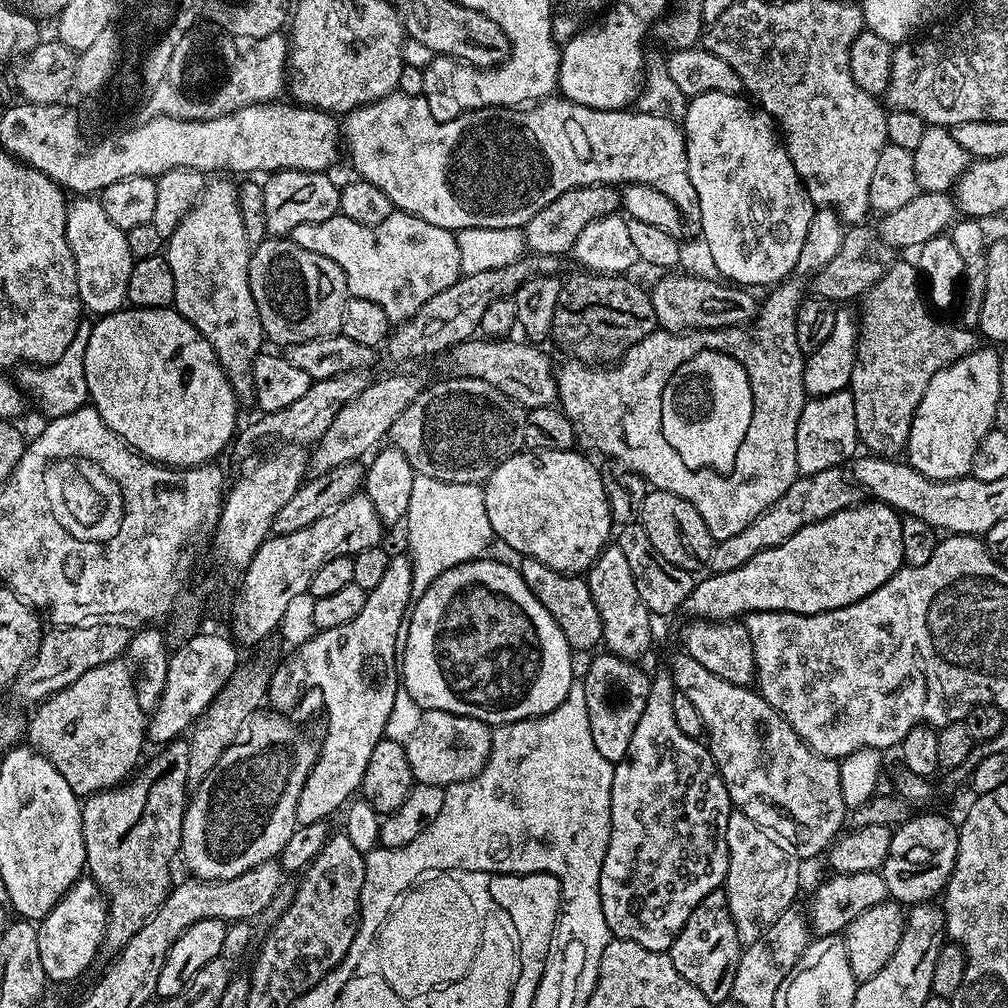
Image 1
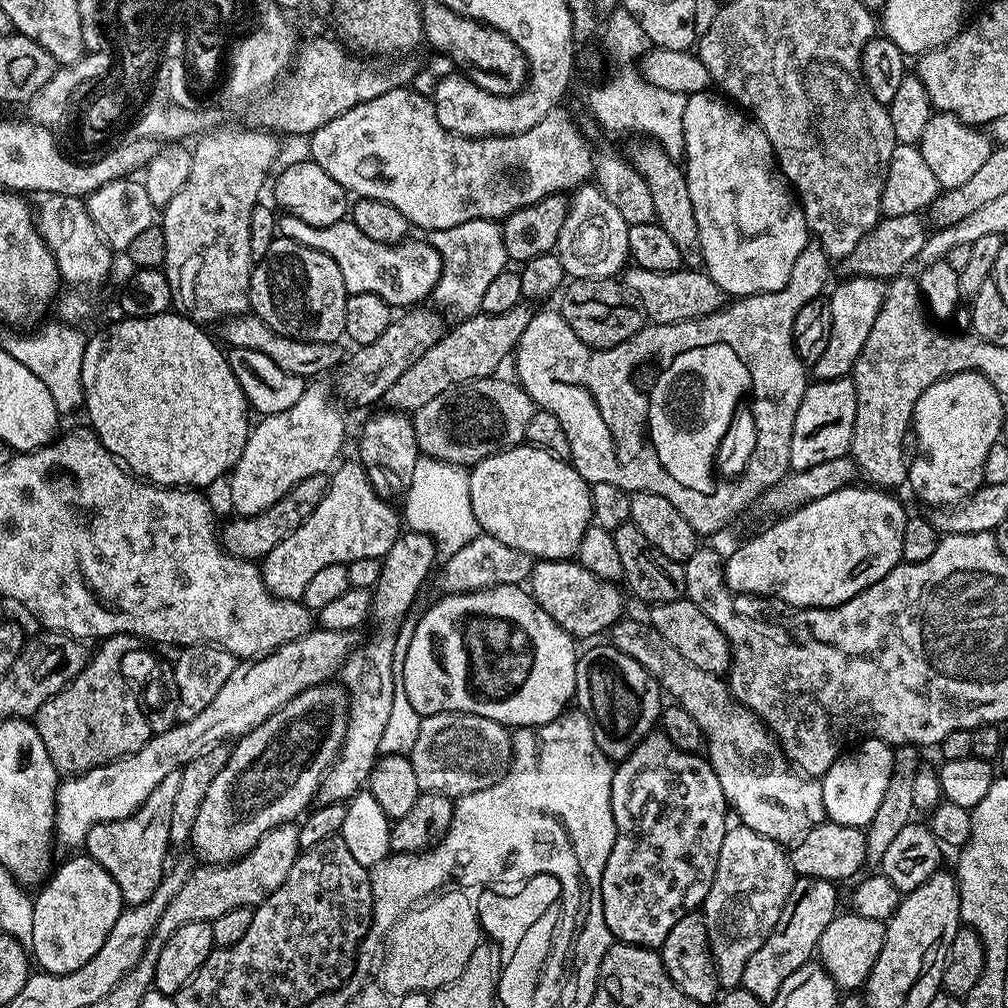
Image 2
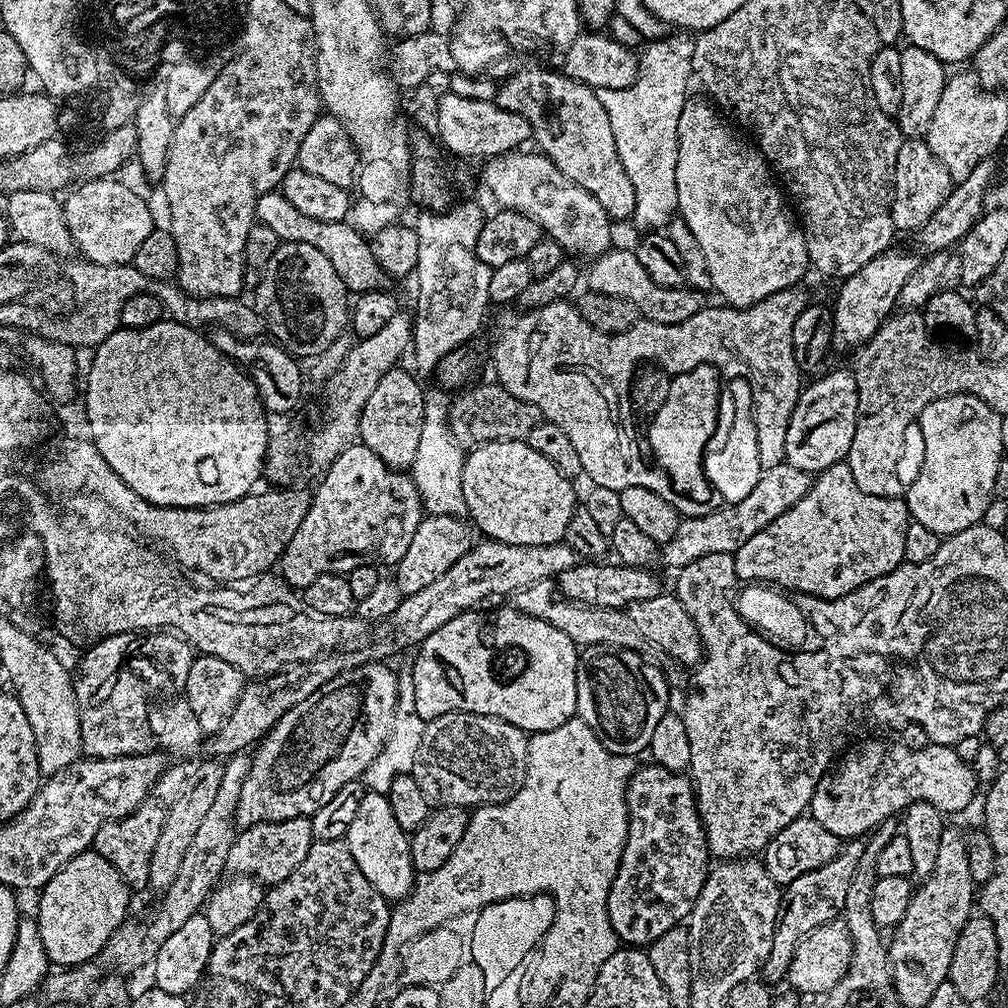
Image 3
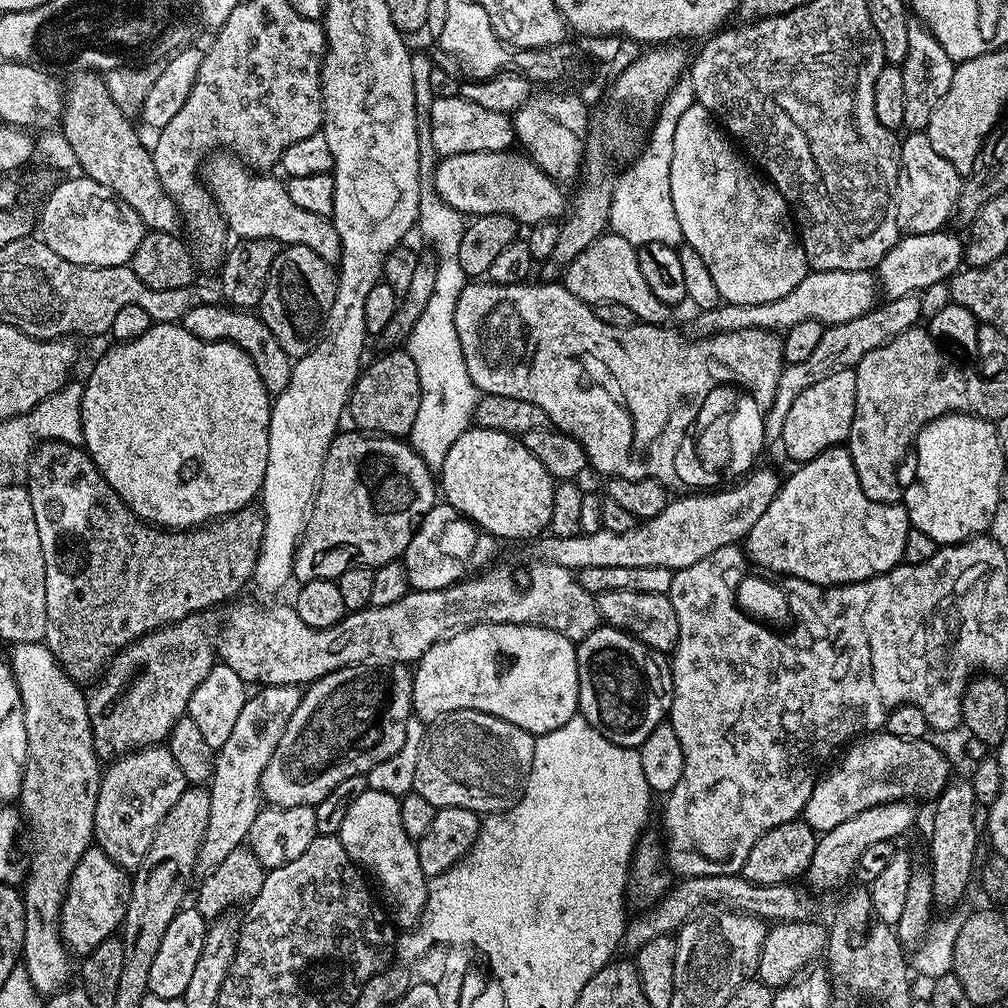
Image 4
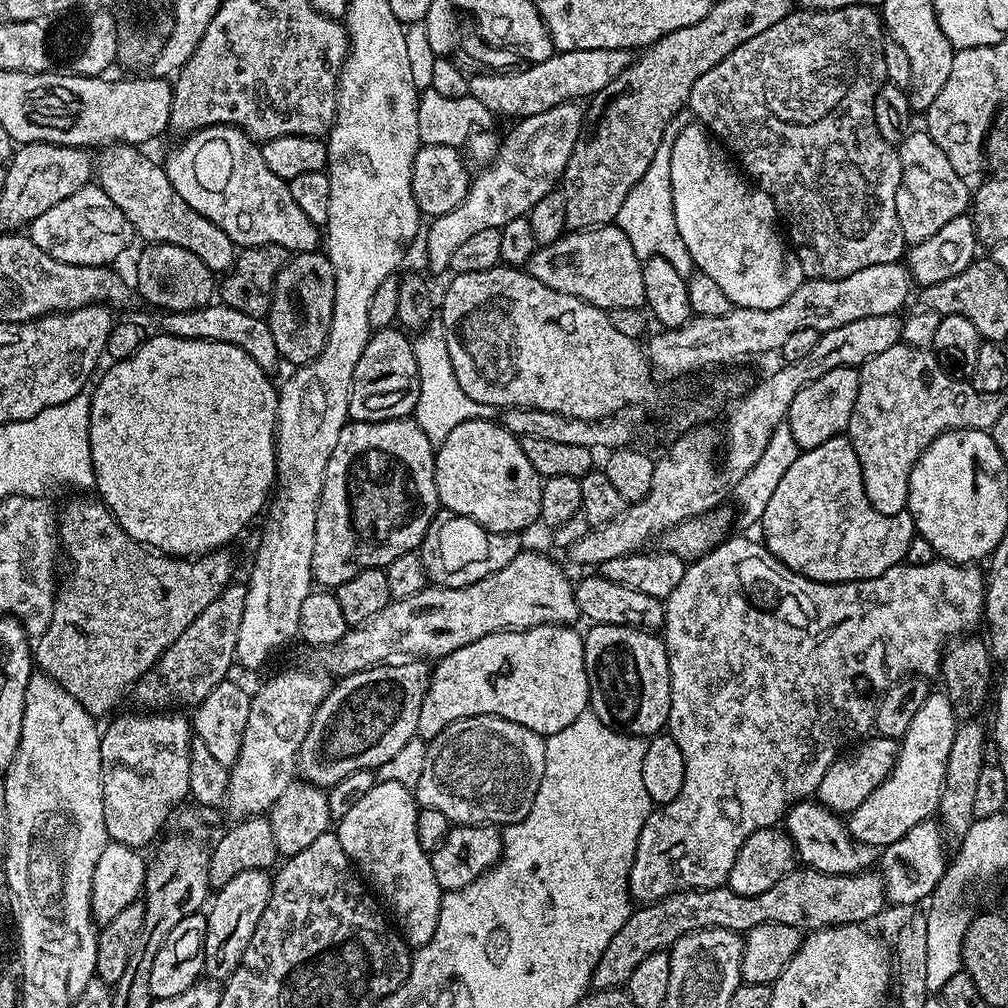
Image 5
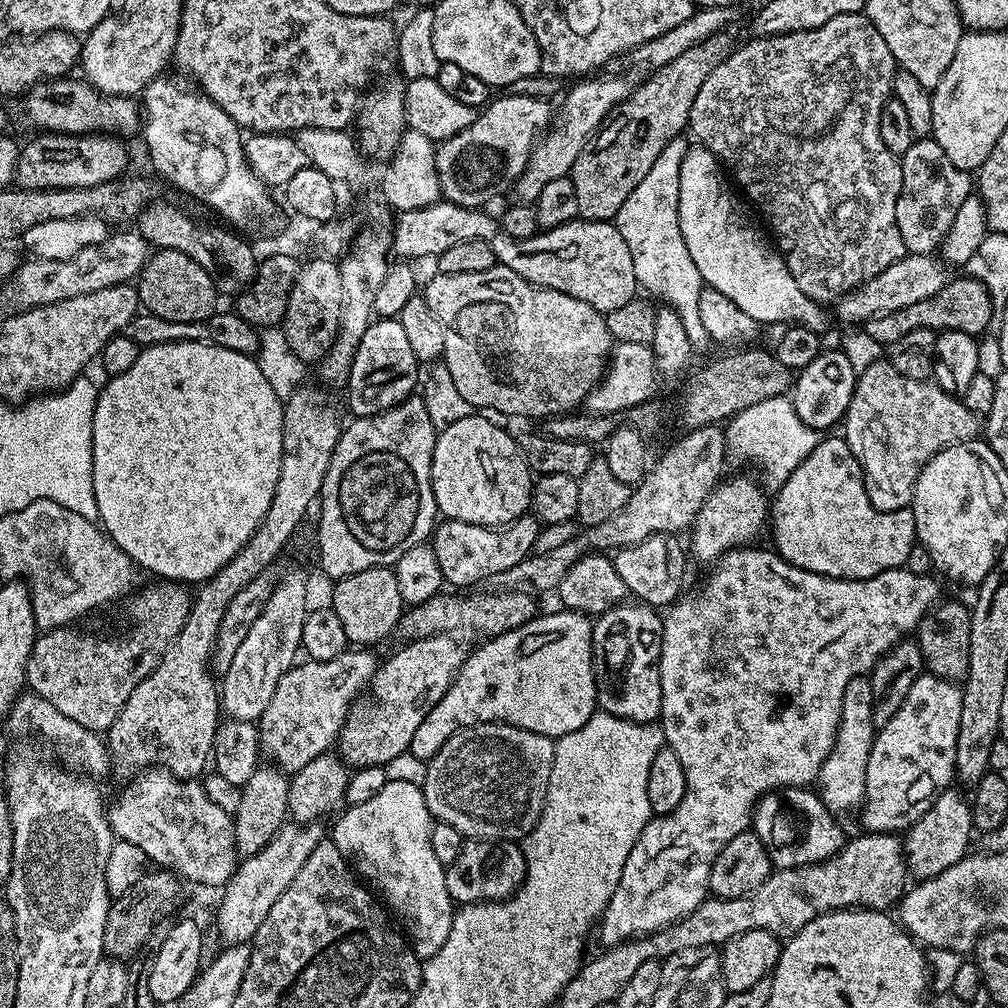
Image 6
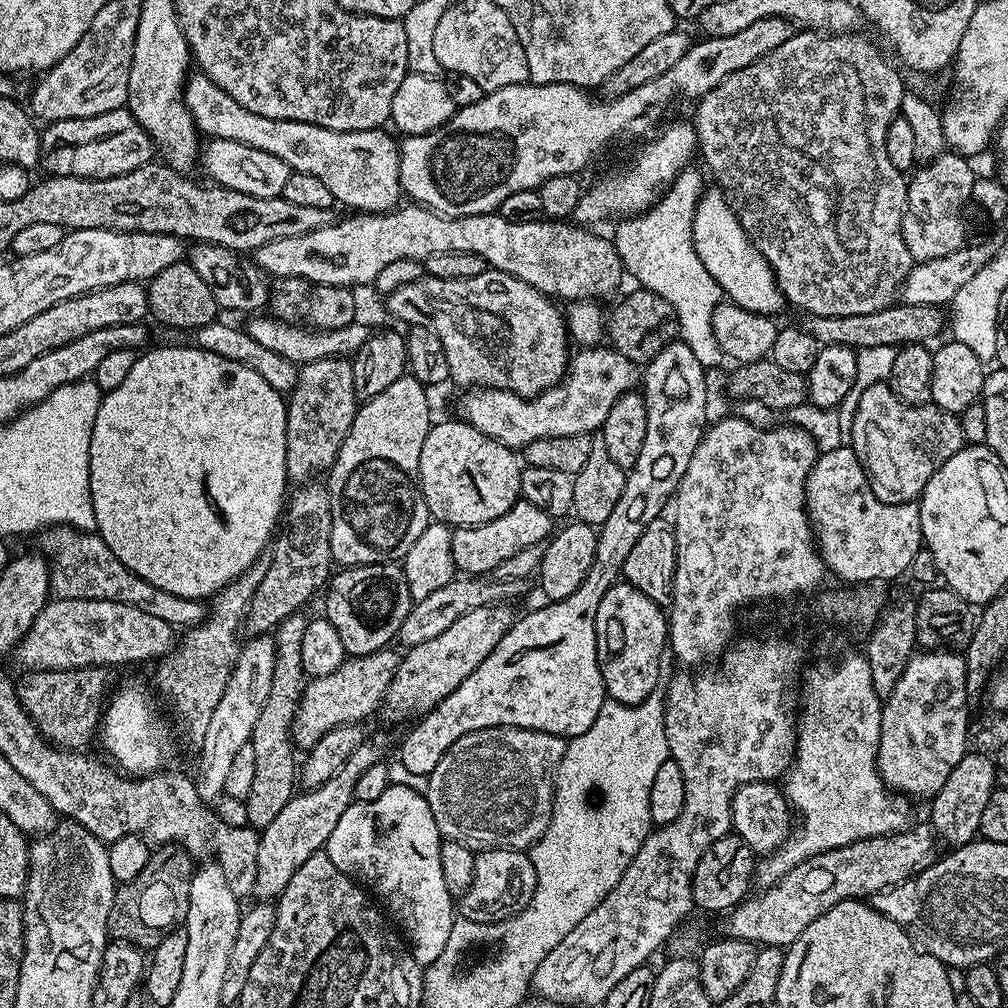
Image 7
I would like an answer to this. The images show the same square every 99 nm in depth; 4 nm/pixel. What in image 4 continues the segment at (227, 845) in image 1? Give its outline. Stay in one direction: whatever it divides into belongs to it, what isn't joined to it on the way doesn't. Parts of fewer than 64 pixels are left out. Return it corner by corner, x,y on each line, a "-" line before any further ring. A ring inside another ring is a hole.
355,664
349,668
339,668
337,672
326,674
322,678
318,678
313,684
307,685
303,689
300,701
298,702
298,710
294,710
294,714
290,718
290,722
286,726
286,730
282,734
282,738
278,742
278,746
274,750
274,754
270,758
270,762
266,766
266,770
260,779
261,797
269,805
277,808
285,808
286,806
313,806
320,804
322,798
326,798
326,794
330,794
330,790
334,790
334,786
338,786
338,782
346,782
346,778
354,778
355,776
363,776
367,774
374,766
385,762
392,755
398,754
403,743
406,740
406,726
409,719
414,716
412,711
412,672
403,664

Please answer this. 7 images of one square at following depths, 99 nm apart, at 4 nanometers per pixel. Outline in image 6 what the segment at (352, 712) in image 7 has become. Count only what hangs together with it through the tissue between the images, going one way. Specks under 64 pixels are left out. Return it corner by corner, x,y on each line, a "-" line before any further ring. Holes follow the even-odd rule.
349,650
330,662
305,659
278,678
274,698
260,716
258,731
265,757
285,774
302,770
306,762
325,755
333,747
353,700
368,687
378,667
372,650
-
304,663
304,664
303,664

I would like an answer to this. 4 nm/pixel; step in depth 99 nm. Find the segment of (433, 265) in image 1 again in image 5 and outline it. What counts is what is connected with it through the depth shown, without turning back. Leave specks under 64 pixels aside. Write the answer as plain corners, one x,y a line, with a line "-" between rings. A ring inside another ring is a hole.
215,124
209,128
199,128
197,132
185,135
184,140
163,161
163,167
173,184
174,190
182,196
182,201
188,203
204,215
215,226
218,226
241,249
273,244
282,246
290,254
297,252
314,252
321,247
322,232
302,209
294,202
288,189
288,181
278,178
270,166
266,166
261,145
251,140
241,128
233,128
230,124

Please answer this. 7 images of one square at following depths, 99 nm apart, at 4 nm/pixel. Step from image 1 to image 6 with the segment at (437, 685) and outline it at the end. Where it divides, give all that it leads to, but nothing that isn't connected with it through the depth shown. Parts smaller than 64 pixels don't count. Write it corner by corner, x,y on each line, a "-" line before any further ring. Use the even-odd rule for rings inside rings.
559,610
549,616
543,614
528,620
522,626
503,632
483,641
477,652
467,653
464,665
460,667
451,686
442,694
440,701
422,718
422,726
414,730
408,752
414,758
425,762
432,760
438,750
460,728
475,724
513,724
534,734
559,738
586,726
586,722
597,711
596,675
592,669
592,626
587,615
576,611

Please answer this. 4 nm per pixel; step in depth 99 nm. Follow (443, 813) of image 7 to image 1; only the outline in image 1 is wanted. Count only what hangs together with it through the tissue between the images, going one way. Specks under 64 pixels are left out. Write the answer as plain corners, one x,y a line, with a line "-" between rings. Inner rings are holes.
446,710
421,711
418,728
404,744
416,784
447,786
477,776
486,766
492,749
493,729
478,718
450,714

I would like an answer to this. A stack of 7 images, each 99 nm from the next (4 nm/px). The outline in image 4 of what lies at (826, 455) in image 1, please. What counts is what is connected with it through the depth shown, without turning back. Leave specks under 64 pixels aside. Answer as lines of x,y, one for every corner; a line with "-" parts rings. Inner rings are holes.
851,368
826,374
822,382
806,386
806,390
794,398
794,406
790,406
790,414
786,414
784,419
780,440
785,454
795,462
803,462
822,454
827,448
843,445
854,422
855,405
856,374

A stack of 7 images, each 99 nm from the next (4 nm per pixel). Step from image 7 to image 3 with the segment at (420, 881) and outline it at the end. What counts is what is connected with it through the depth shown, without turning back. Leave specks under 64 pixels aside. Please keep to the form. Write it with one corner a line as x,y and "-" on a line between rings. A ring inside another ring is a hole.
365,791
362,802
358,802
354,822
350,822
346,843
350,854
354,854
354,862
358,862
358,870
366,874
366,882
370,882
370,886
389,902
405,899
418,875
412,866
409,839
409,833
404,832
394,818
387,795

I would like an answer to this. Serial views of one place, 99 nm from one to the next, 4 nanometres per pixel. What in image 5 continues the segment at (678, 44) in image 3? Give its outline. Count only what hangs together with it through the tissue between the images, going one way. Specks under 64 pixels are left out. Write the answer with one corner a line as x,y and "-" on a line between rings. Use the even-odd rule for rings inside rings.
669,126
658,150
654,154
654,162
642,174
642,178
626,194
626,202
622,202
622,210
618,210
614,221
615,227
630,238
630,246
634,246
634,254
642,258
657,256
666,258
678,274
686,278
691,276
694,265
690,258
690,250
686,250
686,242
682,242
682,234
678,234
678,222
674,222
674,198
672,197
672,187
670,186
670,150
674,146
674,138
677,129

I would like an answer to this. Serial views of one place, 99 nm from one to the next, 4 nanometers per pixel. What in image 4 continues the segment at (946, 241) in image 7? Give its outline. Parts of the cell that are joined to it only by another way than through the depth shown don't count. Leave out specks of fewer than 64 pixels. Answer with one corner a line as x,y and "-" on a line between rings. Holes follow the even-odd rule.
927,131
908,132
900,141
900,173
898,174
896,194
896,221
900,223
901,233
913,236
914,234
930,234
941,231
949,219
953,219
956,211
956,203
960,197
960,186
962,178
934,146
930,146
930,138

